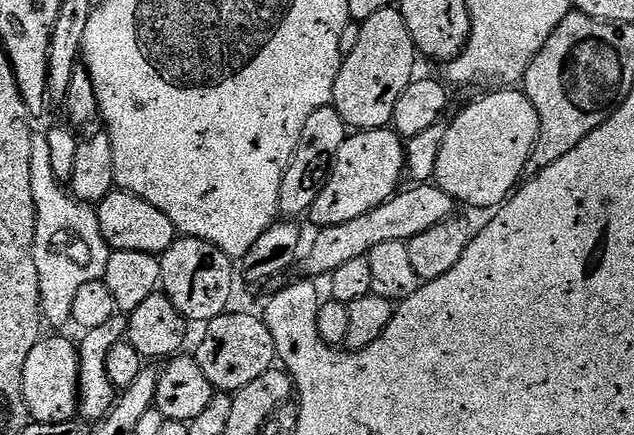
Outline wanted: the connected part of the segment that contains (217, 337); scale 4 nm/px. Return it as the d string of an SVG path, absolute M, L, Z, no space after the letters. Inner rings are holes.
M229 310L218 318L207 321L204 337L194 349L202 374L210 378L213 389L220 394L234 394L242 386L250 386L254 378L262 378L277 363L276 343L259 315Z

